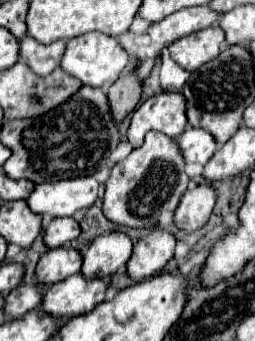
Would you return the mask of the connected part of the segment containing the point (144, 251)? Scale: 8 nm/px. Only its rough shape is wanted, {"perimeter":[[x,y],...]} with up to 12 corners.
{"perimeter":[[161,228],[135,244],[127,274],[159,274],[173,258],[175,236]]}

